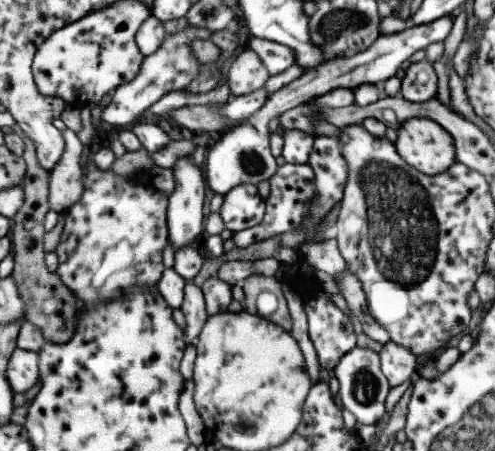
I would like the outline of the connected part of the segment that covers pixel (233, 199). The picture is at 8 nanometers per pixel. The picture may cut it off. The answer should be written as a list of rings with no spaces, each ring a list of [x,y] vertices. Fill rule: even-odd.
[[[246,183],[225,195],[221,207],[227,229],[233,233],[261,225],[268,211],[267,198],[260,195],[258,185]]]

